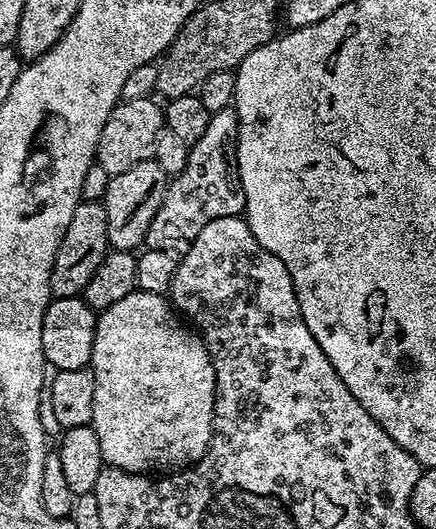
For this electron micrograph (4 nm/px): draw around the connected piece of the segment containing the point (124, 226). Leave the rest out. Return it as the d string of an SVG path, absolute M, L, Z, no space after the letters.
M154 159L139 162L123 170L123 174L115 174L109 178L103 203L107 210L107 238L112 251L133 252L144 245L147 226L151 226L151 218L155 218L155 214L159 214L159 206L163 206L169 181L170 177L166 176Z

